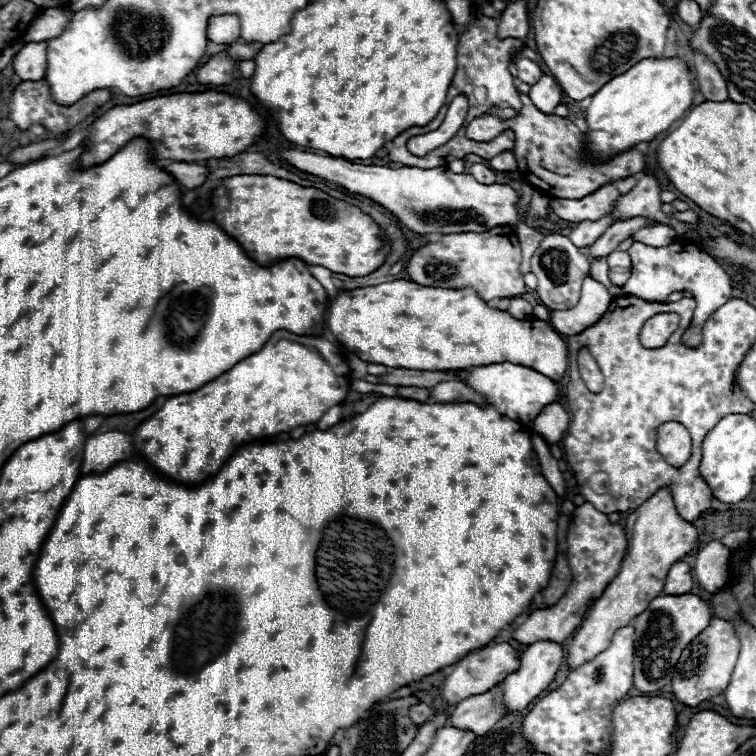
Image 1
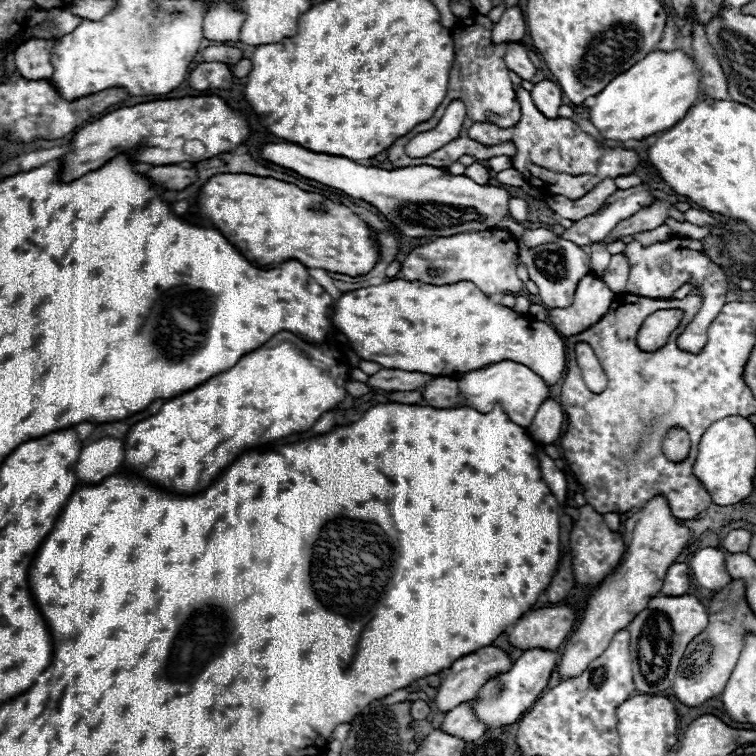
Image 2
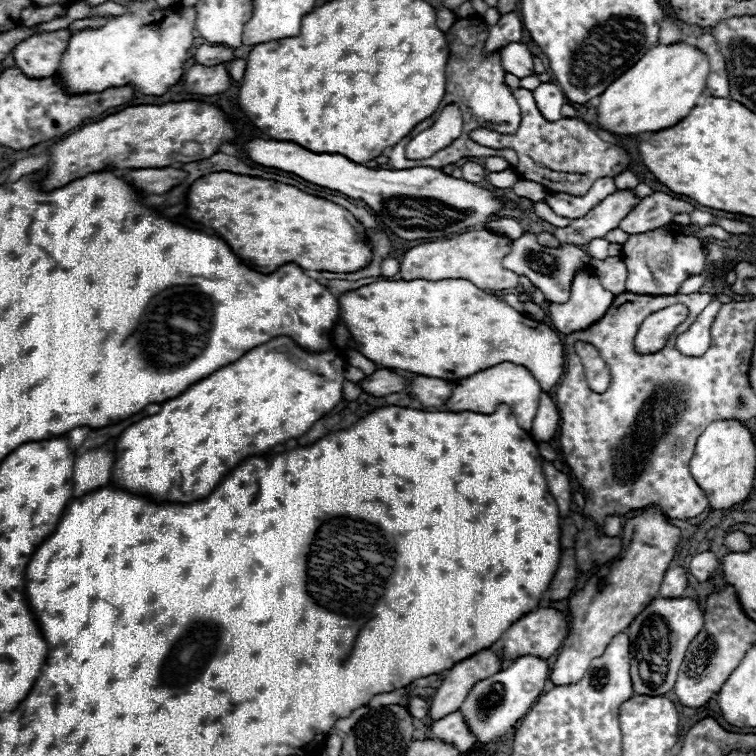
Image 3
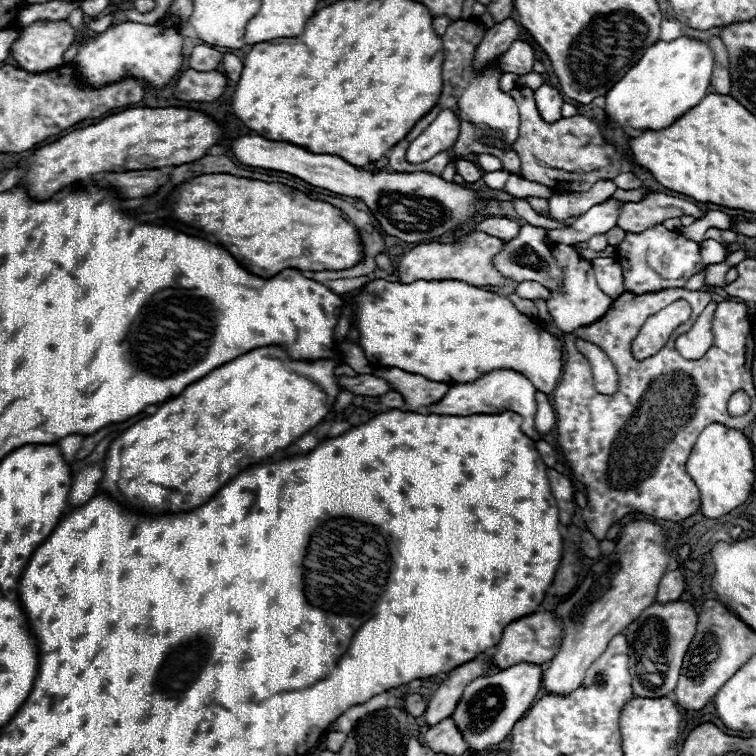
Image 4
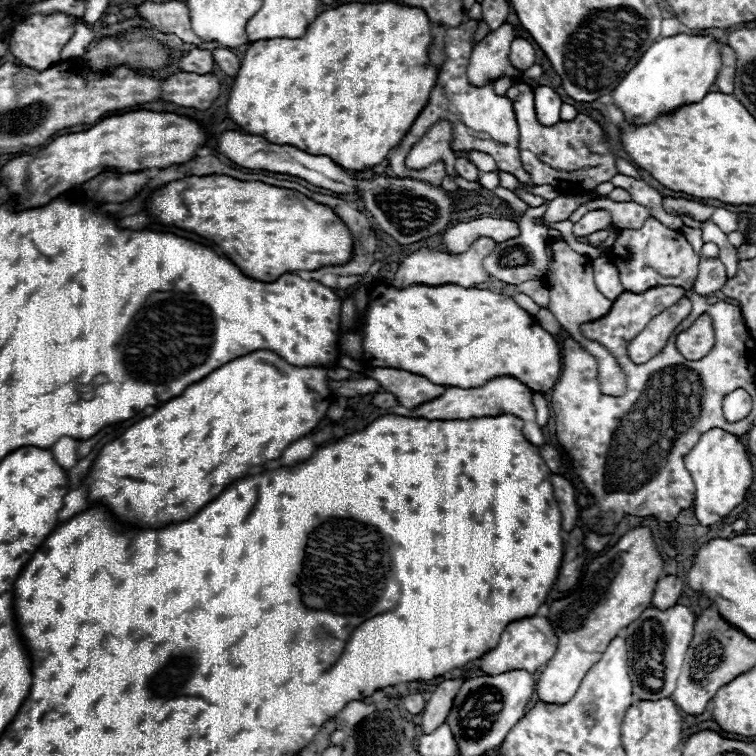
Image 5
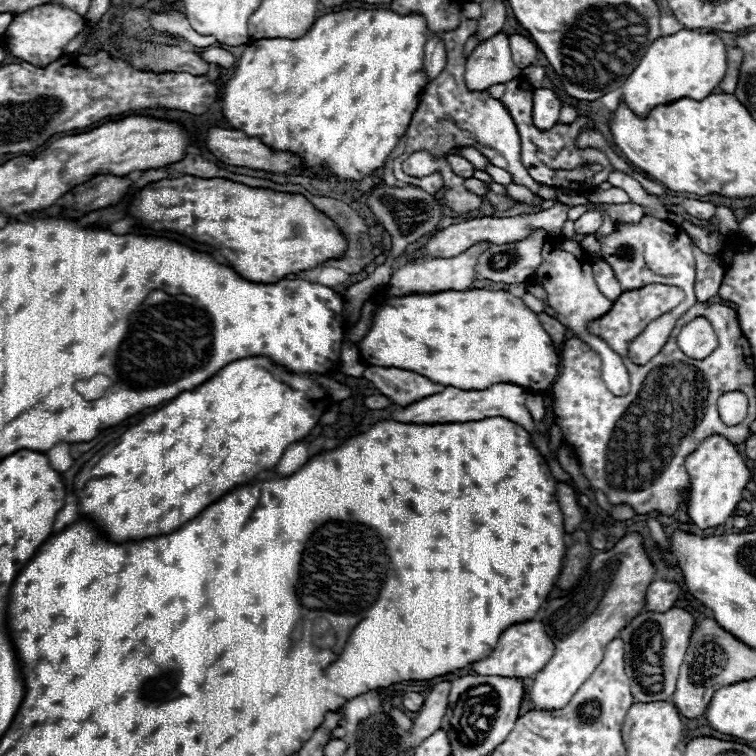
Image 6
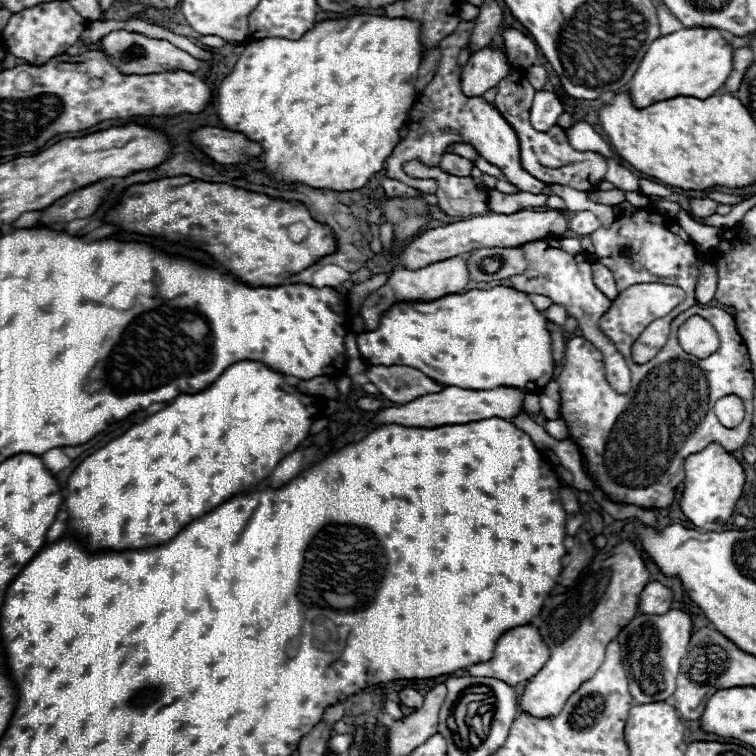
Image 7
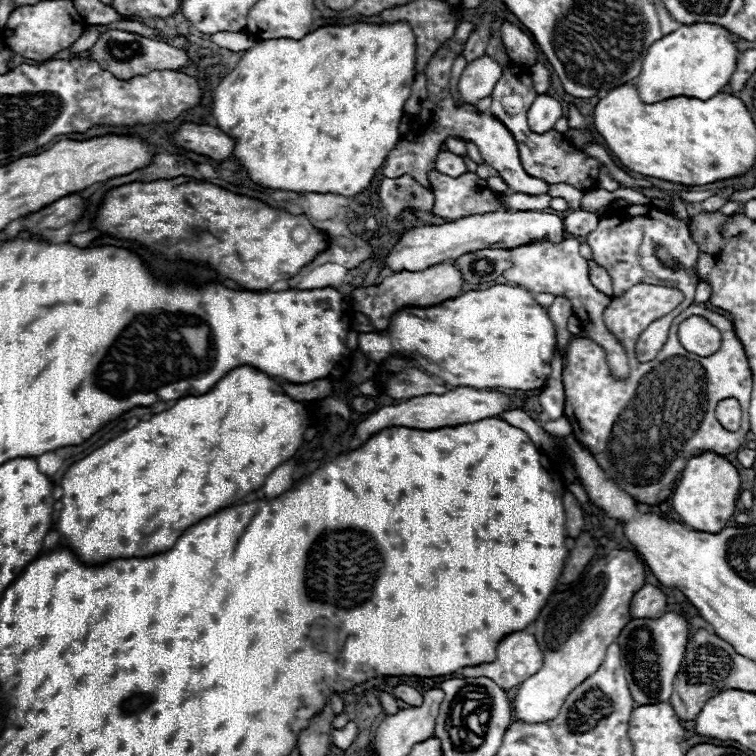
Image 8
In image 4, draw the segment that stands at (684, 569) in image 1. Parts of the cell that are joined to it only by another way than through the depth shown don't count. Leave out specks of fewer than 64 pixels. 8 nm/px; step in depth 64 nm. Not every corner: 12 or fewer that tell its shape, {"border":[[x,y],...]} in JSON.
{"border":[[680,570],[666,572],[656,602],[676,602],[684,592]]}

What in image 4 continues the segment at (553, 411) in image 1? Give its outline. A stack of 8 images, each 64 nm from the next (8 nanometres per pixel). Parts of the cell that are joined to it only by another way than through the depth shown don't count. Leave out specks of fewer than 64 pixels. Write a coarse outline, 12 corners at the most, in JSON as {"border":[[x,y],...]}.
{"border":[[536,392],[536,430],[546,434],[556,414],[544,392]]}

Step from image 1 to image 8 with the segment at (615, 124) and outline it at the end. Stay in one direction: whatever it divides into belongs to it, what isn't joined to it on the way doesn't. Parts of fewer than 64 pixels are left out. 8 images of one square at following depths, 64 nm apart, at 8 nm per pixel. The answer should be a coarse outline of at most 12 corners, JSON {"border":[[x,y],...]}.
{"border":[[718,24],[656,40],[638,86],[646,104],[708,100],[730,82],[738,48]]}

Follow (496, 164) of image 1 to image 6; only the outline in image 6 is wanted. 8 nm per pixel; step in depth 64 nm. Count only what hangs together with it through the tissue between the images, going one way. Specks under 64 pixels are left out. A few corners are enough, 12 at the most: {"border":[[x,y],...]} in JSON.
{"border":[[472,146],[460,148],[462,158],[470,160],[476,170],[488,160]]}

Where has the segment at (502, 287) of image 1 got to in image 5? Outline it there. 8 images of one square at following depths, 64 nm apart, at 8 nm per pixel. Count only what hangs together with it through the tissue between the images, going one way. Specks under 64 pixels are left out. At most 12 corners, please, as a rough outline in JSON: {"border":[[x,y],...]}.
{"border":[[494,240],[456,256],[422,248],[398,266],[392,286],[494,280],[482,268]]}

